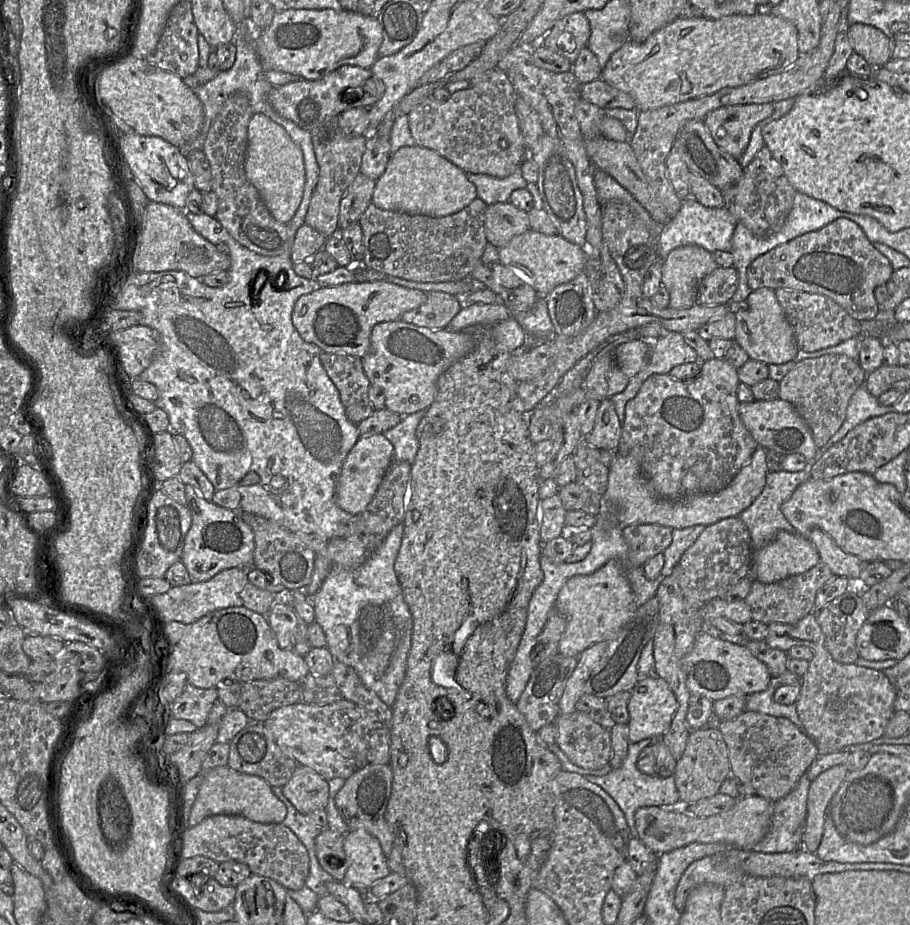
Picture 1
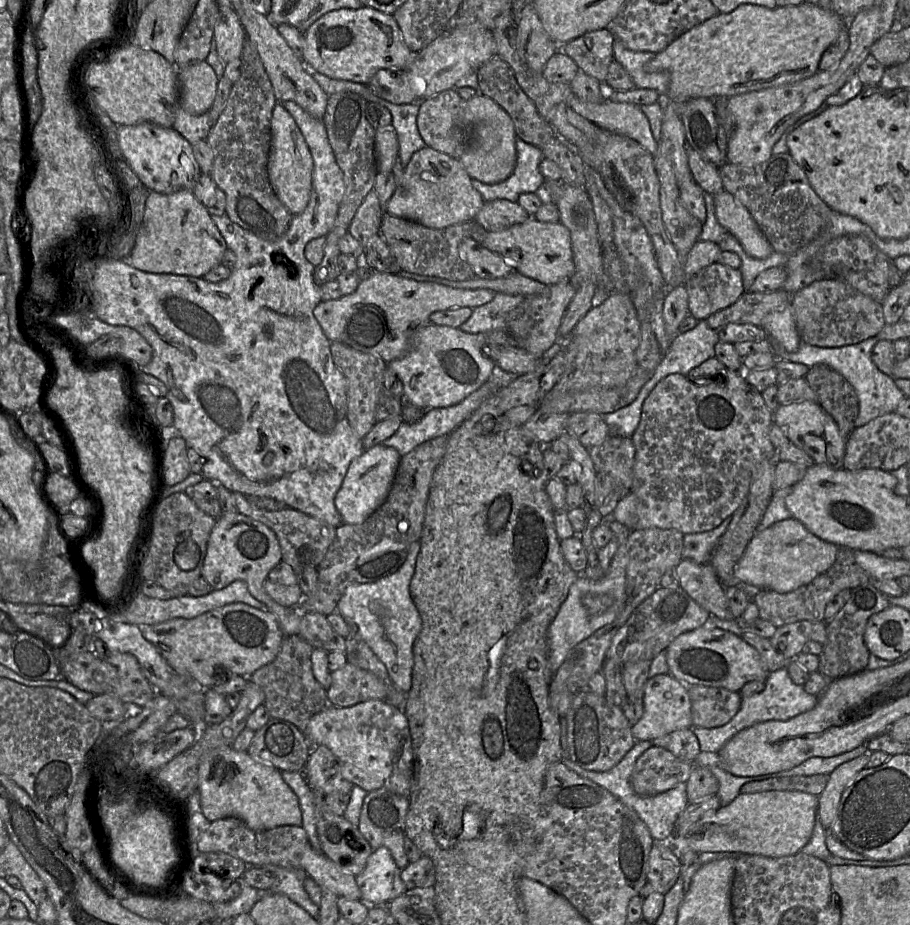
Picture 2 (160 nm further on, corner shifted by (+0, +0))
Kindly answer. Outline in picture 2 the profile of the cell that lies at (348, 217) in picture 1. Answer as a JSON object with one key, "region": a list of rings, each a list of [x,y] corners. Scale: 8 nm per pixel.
{"region":[[[372,190],[357,209],[348,233],[364,247],[374,236],[380,236],[382,206],[377,194]]]}

